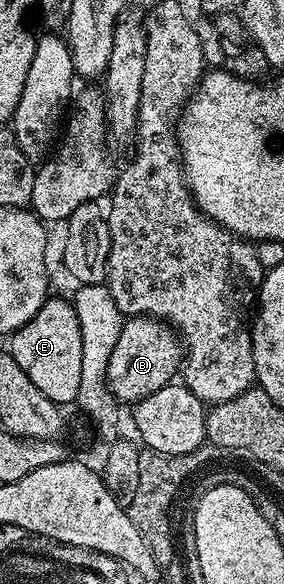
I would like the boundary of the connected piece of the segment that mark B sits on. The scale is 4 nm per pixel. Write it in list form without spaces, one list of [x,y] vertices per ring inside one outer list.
[[[130,317],[119,331],[119,343],[115,343],[115,351],[111,351],[111,363],[107,363],[109,389],[118,402],[136,403],[147,399],[147,395],[151,395],[163,386],[170,384],[176,378],[173,377],[176,373],[178,376],[182,365],[183,342],[172,325],[167,325],[164,320],[156,317]]]

